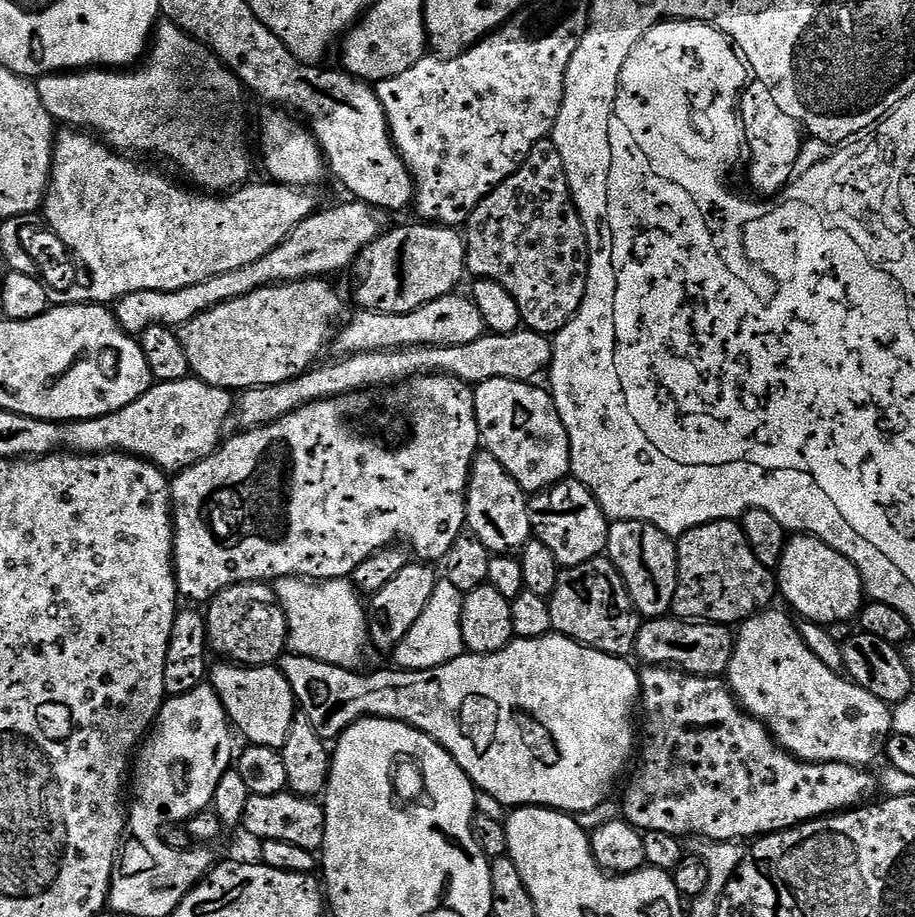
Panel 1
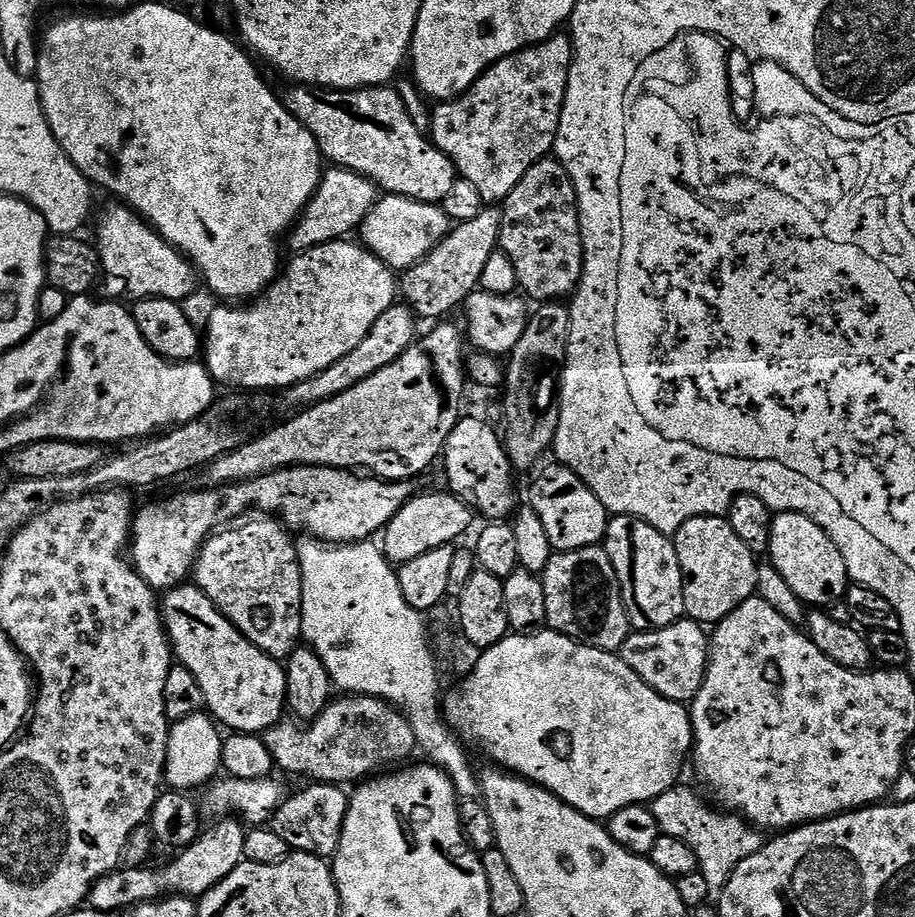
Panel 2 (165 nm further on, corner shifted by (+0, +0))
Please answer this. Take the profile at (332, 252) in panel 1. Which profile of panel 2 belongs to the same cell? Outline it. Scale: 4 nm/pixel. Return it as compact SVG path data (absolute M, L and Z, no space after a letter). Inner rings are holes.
M381 195L370 214L366 214L366 218L360 223L359 243L389 268L410 269L419 260L431 254L434 246L438 246L447 238L450 223L448 224L448 216L444 210L441 205L418 202L409 196Z

